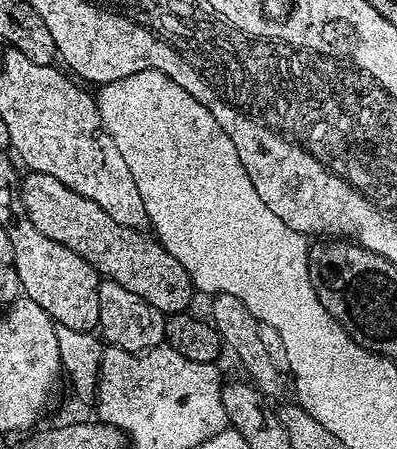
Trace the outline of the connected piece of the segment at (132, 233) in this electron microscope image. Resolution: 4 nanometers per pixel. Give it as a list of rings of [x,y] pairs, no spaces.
[[[28,172],[23,175],[19,187],[26,216],[30,224],[34,224],[38,232],[42,232],[42,236],[50,236],[50,240],[58,240],[58,244],[70,248],[70,252],[78,252],[78,256],[82,256],[82,260],[86,260],[107,281],[122,284],[122,288],[134,292],[134,296],[142,296],[146,304],[158,308],[165,316],[185,313],[191,307],[188,305],[192,302],[192,294],[194,295],[192,277],[188,275],[186,268],[182,268],[182,264],[178,264],[178,260],[174,260],[174,256],[170,256],[170,252],[166,252],[166,248],[161,246],[155,237],[147,238],[146,235],[140,234],[144,232],[137,227],[123,226],[118,224],[118,220],[110,220],[110,216],[106,216],[106,212],[102,212],[102,208],[98,208],[94,200],[78,196],[78,192],[66,188],[62,180],[54,180],[54,176]]]

